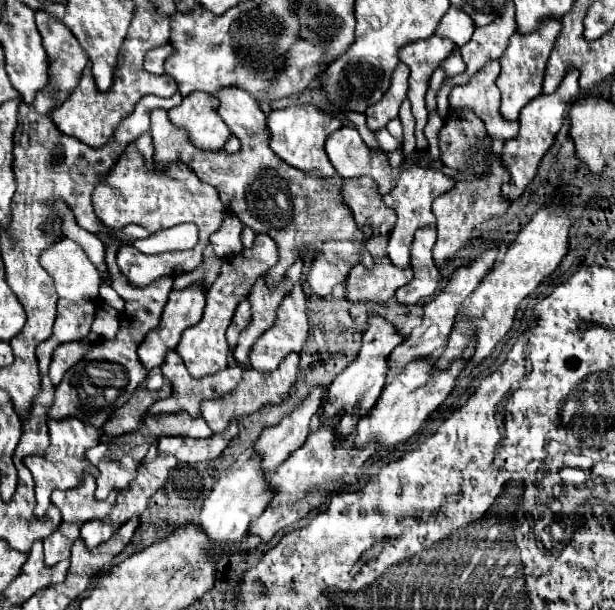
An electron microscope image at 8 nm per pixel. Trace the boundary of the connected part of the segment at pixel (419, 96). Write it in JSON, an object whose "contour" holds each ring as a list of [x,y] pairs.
{"contour":[[[433,35],[423,41],[415,41],[413,45],[405,45],[399,51],[399,59],[409,67],[409,101],[413,105],[415,115],[416,148],[425,149],[428,141],[424,135],[425,123],[427,123],[427,109],[425,109],[425,93],[429,87],[431,73],[441,65],[441,61],[451,55],[455,49],[453,41],[447,41],[447,37]]]}

